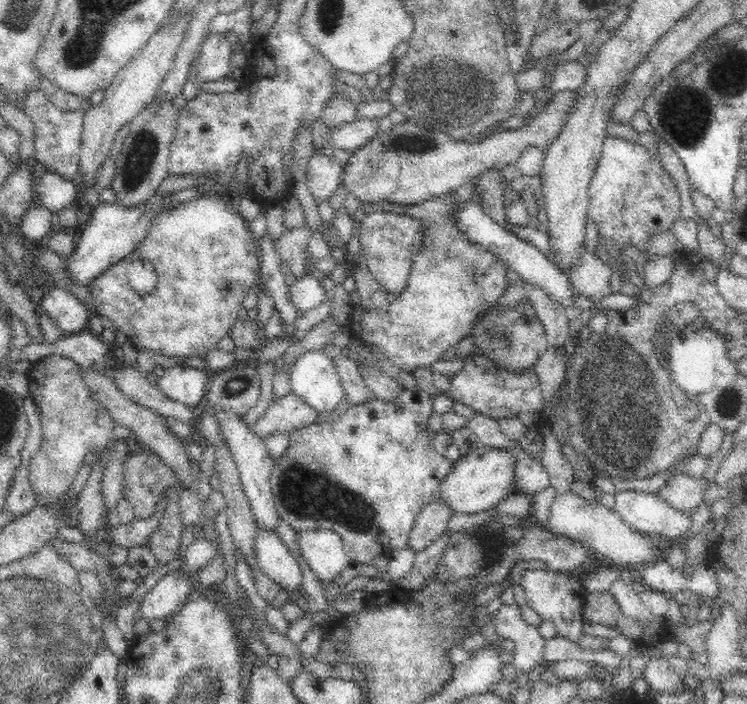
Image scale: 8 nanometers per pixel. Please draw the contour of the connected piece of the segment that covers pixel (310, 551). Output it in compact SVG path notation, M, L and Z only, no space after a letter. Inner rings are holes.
M308 530L298 538L302 555L317 578L331 582L350 565L339 534L331 530Z

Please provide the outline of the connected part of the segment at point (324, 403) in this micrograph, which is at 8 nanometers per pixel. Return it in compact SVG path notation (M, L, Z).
M320 350L306 351L288 368L292 392L317 416L334 414L344 402L345 392L332 359Z

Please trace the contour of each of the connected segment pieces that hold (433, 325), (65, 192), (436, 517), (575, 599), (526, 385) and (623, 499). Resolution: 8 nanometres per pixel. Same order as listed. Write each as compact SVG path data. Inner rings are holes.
M450 194L430 199L414 206L402 206L396 202L361 202L360 209L352 214L354 220L352 236L346 242L346 261L350 272L348 274L356 280L358 286L355 301L352 303L352 312L347 326L353 338L363 344L374 346L384 352L390 362L399 371L414 374L420 368L430 368L439 361L439 358L450 348L454 348L464 339L471 330L471 326L484 312L484 308L490 308L492 302L498 301L507 288L506 273L502 265L496 263L496 256L487 248L482 248L475 243L470 243L468 238L460 231L456 231L456 225L452 221L450 211ZM373 213L391 213L402 217L409 217L418 220L422 227L422 242L420 250L412 259L406 284L400 294L393 294L386 287L378 283L373 274L368 270L368 265L362 264L363 250L360 250L358 242L358 228L362 225L363 219Z
M45 173L36 180L35 191L42 206L56 215L76 198L75 182L62 181L57 175L50 173Z
M434 506L424 509L416 518L414 528L410 532L410 548L416 553L428 548L441 534L448 530L450 520L454 518L450 508Z
M526 570L523 572L520 585L524 589L528 608L532 608L540 622L550 622L556 629L556 637L578 643L582 635L583 595L585 593L580 575L559 573L545 570Z
M479 355L478 358L470 358L454 374L451 391L446 396L494 419L514 419L521 412L536 415L544 402L534 369L522 374L497 370L489 360Z
M615 490L615 512L624 524L650 536L676 537L686 534L691 525L688 514L676 512L656 494L642 494L632 490Z

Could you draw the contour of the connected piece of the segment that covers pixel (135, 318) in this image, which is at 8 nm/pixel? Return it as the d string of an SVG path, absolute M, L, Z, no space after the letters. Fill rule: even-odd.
M221 194L180 204L156 220L148 238L130 257L103 270L89 282L91 314L107 318L112 322L111 329L122 332L138 351L168 357L203 358L209 350L216 348L221 338L229 336L229 330L239 319L238 312L248 289L260 285L261 252L247 228L244 218L232 212L227 198ZM138 257L149 260L155 274L154 286L145 295L134 291L128 277L130 264Z

